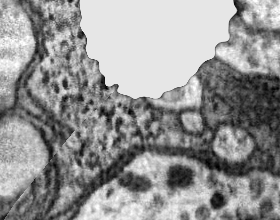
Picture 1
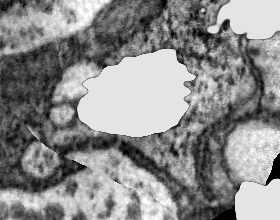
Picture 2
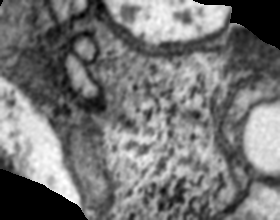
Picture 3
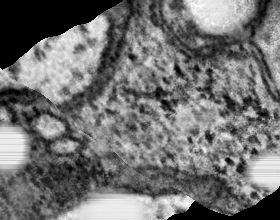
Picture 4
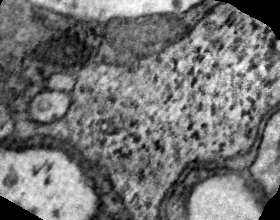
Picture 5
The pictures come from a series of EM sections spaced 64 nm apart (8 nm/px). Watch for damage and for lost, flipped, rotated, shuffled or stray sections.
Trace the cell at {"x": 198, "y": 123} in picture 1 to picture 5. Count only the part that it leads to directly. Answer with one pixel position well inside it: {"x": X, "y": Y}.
{"x": 51, "y": 105}

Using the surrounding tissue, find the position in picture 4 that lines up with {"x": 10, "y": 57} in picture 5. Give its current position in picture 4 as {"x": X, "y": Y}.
{"x": 7, "y": 174}

